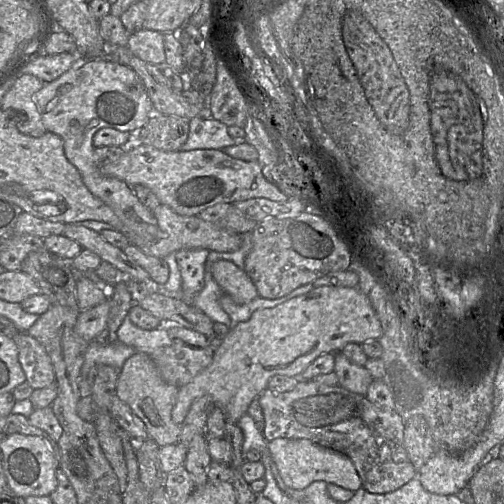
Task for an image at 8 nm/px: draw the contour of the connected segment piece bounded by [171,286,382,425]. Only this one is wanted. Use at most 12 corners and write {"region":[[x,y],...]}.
{"region":[[358,287],[256,310],[178,390],[172,421],[211,396],[232,422],[274,375],[378,340]]}

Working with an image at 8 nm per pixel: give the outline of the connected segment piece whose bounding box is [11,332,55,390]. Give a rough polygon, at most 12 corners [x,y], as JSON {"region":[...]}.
{"region":[[28,333],[11,337],[26,382],[34,390],[55,383],[44,346]]}

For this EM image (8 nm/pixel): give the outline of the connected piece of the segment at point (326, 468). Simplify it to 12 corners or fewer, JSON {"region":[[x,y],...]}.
{"region":[[308,439],[268,449],[283,483],[362,488],[352,460]]}

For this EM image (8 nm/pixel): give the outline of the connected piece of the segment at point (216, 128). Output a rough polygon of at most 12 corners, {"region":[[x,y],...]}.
{"region":[[213,118],[189,120],[180,150],[222,150],[241,143]]}

